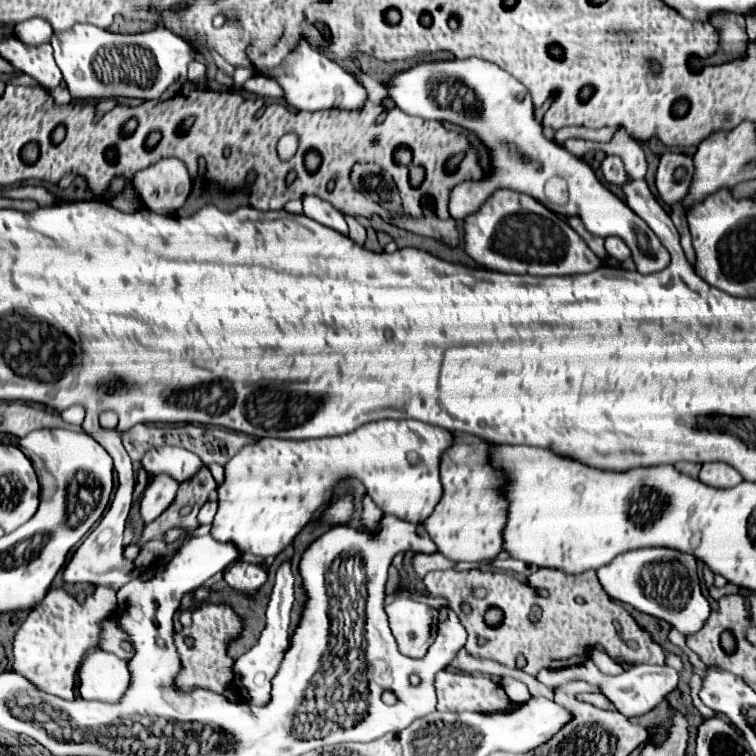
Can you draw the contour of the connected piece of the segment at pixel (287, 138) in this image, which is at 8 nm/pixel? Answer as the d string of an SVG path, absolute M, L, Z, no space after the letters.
M289 133L289 135L283 135L277 143L277 153L279 157L293 157L297 153L297 135Z

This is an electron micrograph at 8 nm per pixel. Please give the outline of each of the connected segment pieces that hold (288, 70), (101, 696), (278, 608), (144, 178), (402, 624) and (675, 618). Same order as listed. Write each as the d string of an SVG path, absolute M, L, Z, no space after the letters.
M301 43L281 63L281 67L277 67L275 71L271 71L269 75L283 87L285 101L291 107L295 107L295 109L319 111L319 109L339 107L339 109L355 111L355 109L363 109L363 105L367 101L367 91L363 89L361 83L357 83L357 79L351 73L347 73L337 63L333 63L327 57L319 55L317 51L313 51L307 43Z
M89 651L79 667L79 693L83 699L117 703L129 685L129 661L115 653Z
M283 563L277 569L277 581L271 593L271 601L267 607L267 625L261 631L261 637L257 641L255 647L251 647L245 655L241 655L235 665L235 677L237 677L237 685L241 687L241 695L245 699L249 699L255 705L263 705L267 703L267 699L271 697L271 679L275 675L275 671L279 669L279 663L283 659L283 651L287 651L289 647L289 613L291 613L291 605L293 605L293 575L291 575L291 567L289 563Z
M167 157L137 171L133 177L133 187L151 211L167 215L175 213L185 203L191 191L191 175L185 163L177 157Z
M397 589L397 601L385 611L399 651L407 657L423 657L437 637L437 609L415 603L405 589Z
M643 547L625 551L617 555L609 565L601 567L597 577L609 597L629 603L631 607L653 617L665 619L683 635L699 631L711 613L709 601L701 593L697 559L691 553L679 553L669 547Z

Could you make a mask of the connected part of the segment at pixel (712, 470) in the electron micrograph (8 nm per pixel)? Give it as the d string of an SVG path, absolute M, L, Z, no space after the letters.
M703 463L699 481L703 481L709 487L735 487L743 477L727 463Z

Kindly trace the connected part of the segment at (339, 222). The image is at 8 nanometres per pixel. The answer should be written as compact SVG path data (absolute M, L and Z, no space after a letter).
M307 195L303 199L303 213L335 231L341 231L343 235L347 233L347 221L345 221L345 215L335 209L331 203L327 203L325 199L319 199L315 195Z

